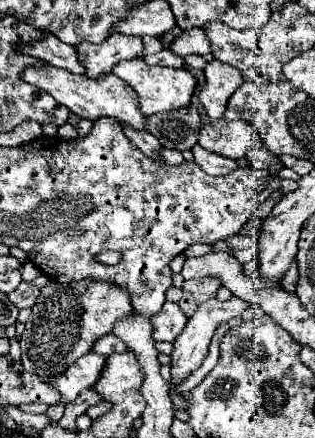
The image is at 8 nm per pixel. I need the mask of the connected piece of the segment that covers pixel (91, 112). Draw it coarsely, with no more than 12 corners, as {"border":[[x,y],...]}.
{"border":[[30,65],[22,81],[84,119],[144,129],[134,91],[116,75],[90,79]]}

